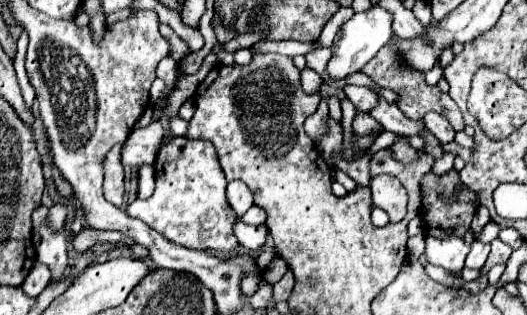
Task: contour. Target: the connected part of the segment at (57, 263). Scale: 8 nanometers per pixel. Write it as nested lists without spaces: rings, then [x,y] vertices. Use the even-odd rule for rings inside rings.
[[[40,205],[32,215],[34,229],[42,235],[42,243],[36,249],[36,255],[38,255],[36,259],[52,271],[52,281],[60,281],[64,275],[64,269],[68,265],[68,259],[66,259],[68,235],[66,235],[66,231],[52,233],[44,223],[46,215],[48,215],[48,209],[44,205]]]

